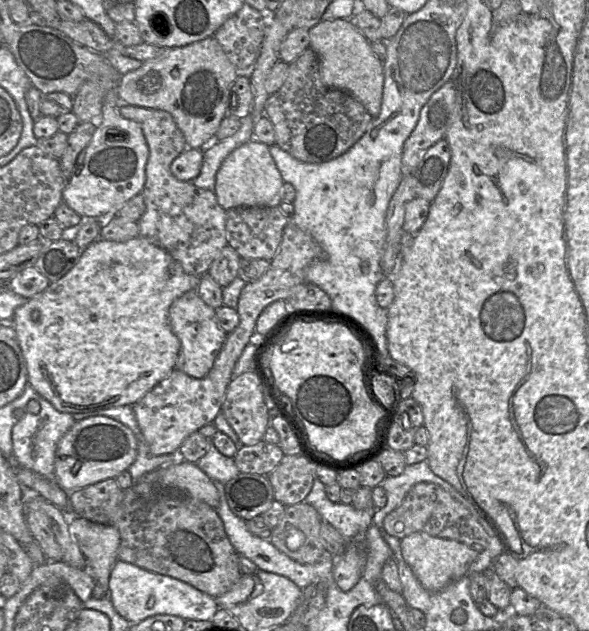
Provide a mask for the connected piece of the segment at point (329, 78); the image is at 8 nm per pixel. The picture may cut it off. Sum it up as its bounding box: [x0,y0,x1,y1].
[309,19,384,117]

